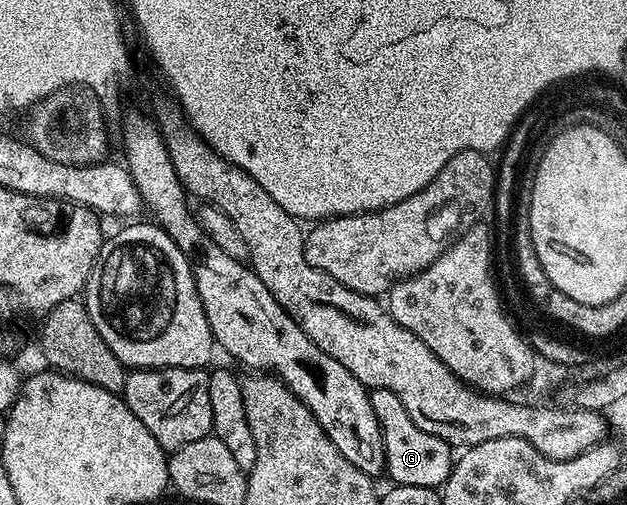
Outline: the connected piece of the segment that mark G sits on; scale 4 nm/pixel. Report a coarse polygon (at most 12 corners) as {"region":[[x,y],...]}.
{"region":[[371,390],[386,477],[442,487],[451,445],[413,424],[388,390]]}

